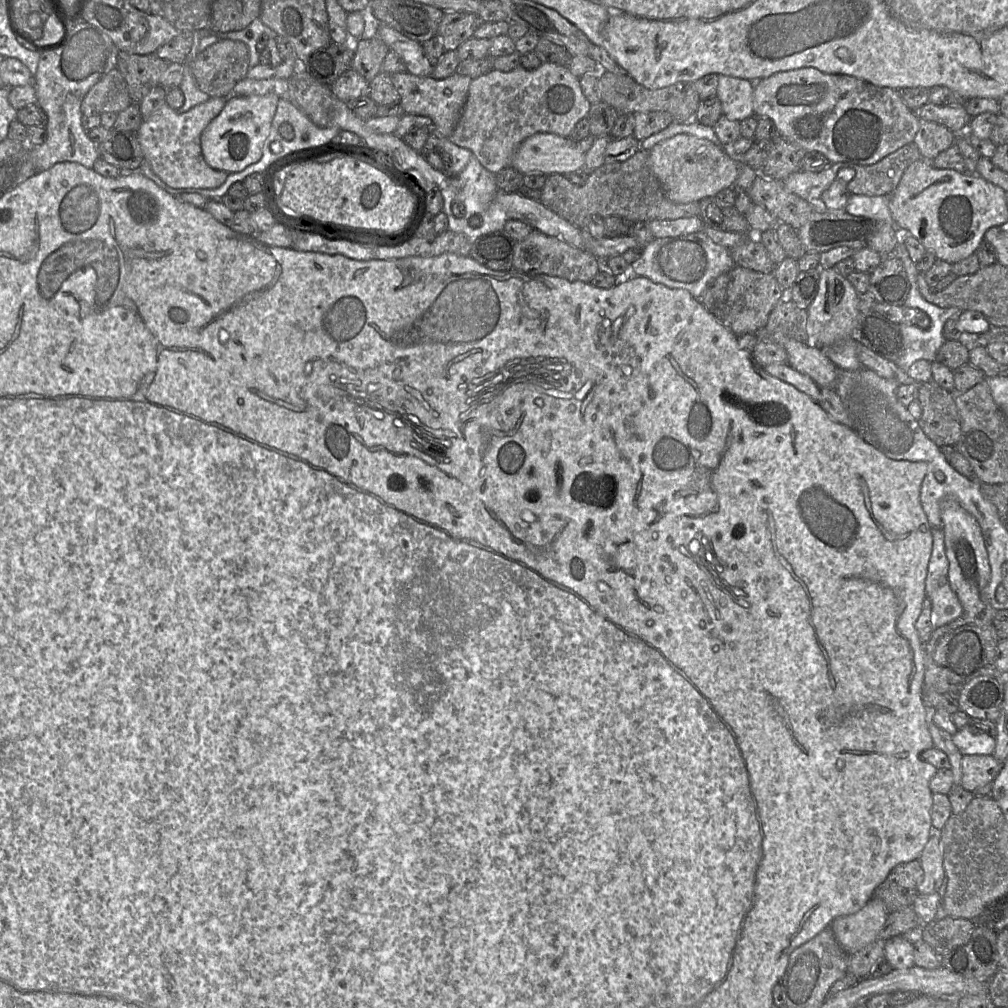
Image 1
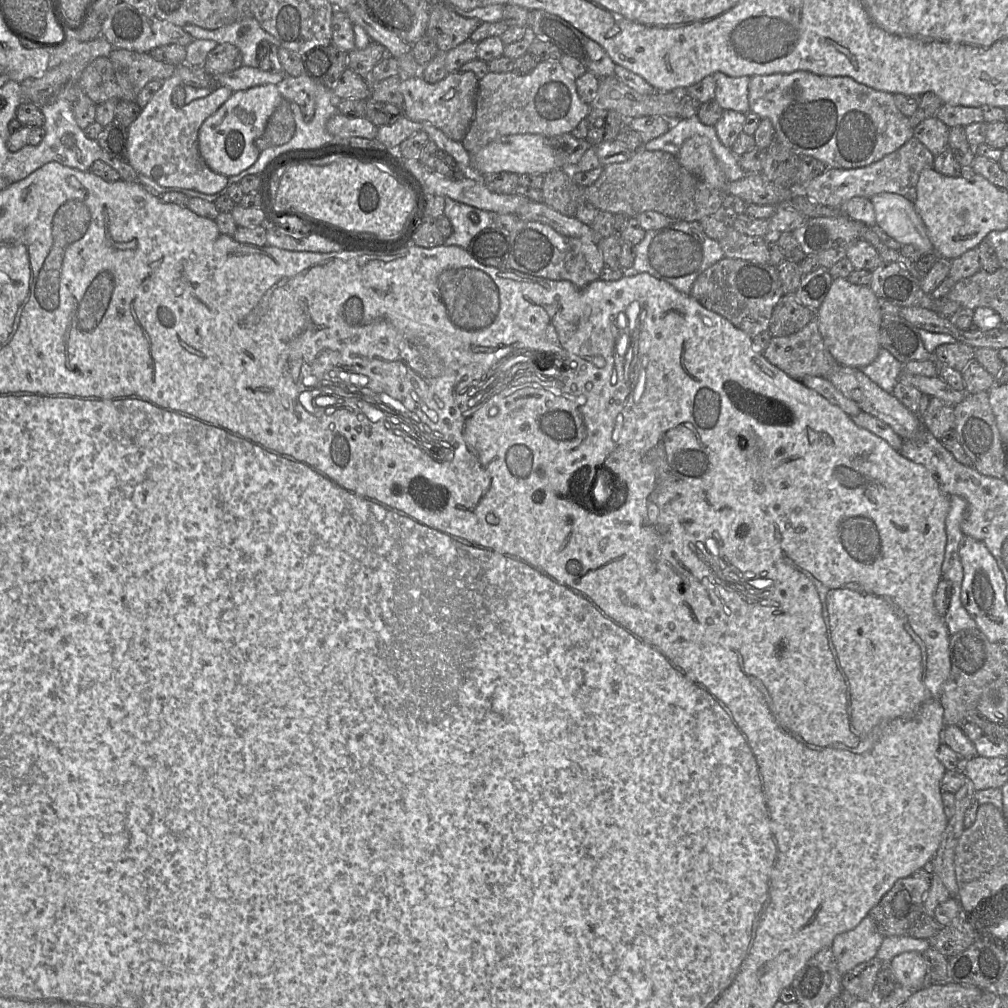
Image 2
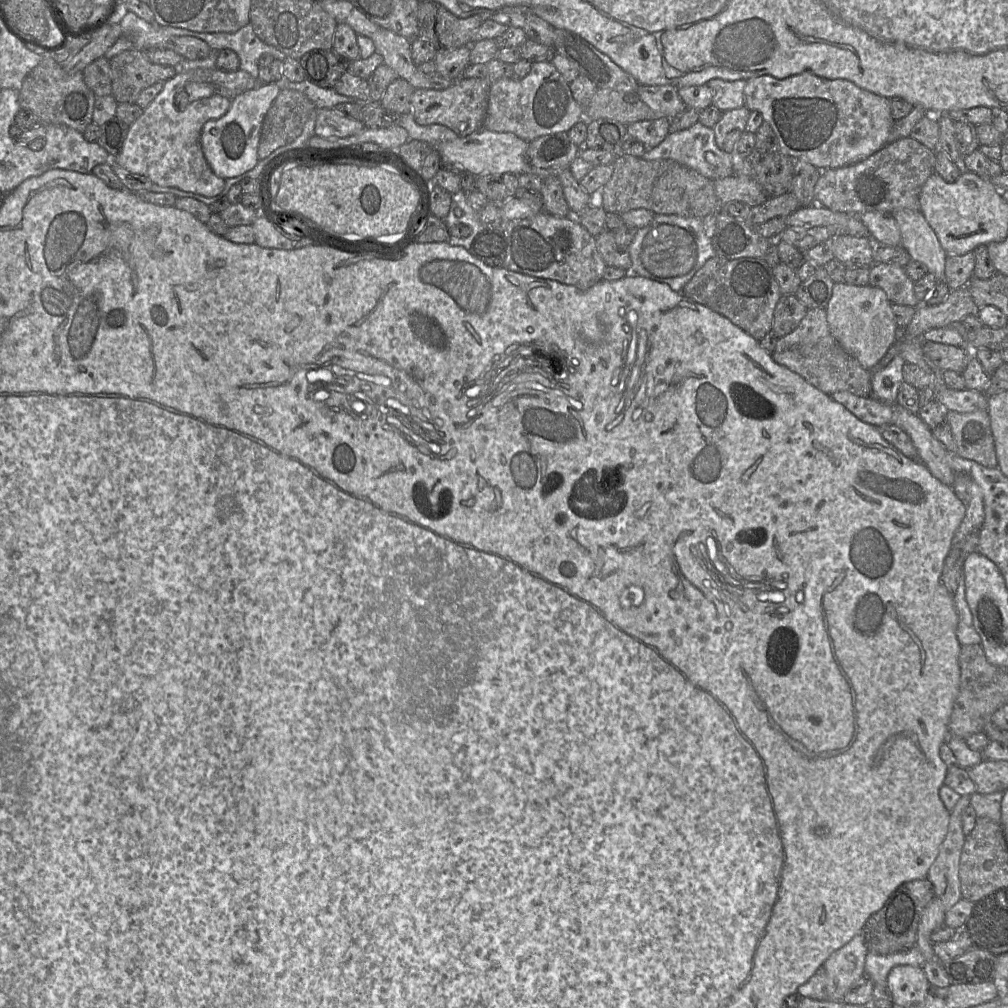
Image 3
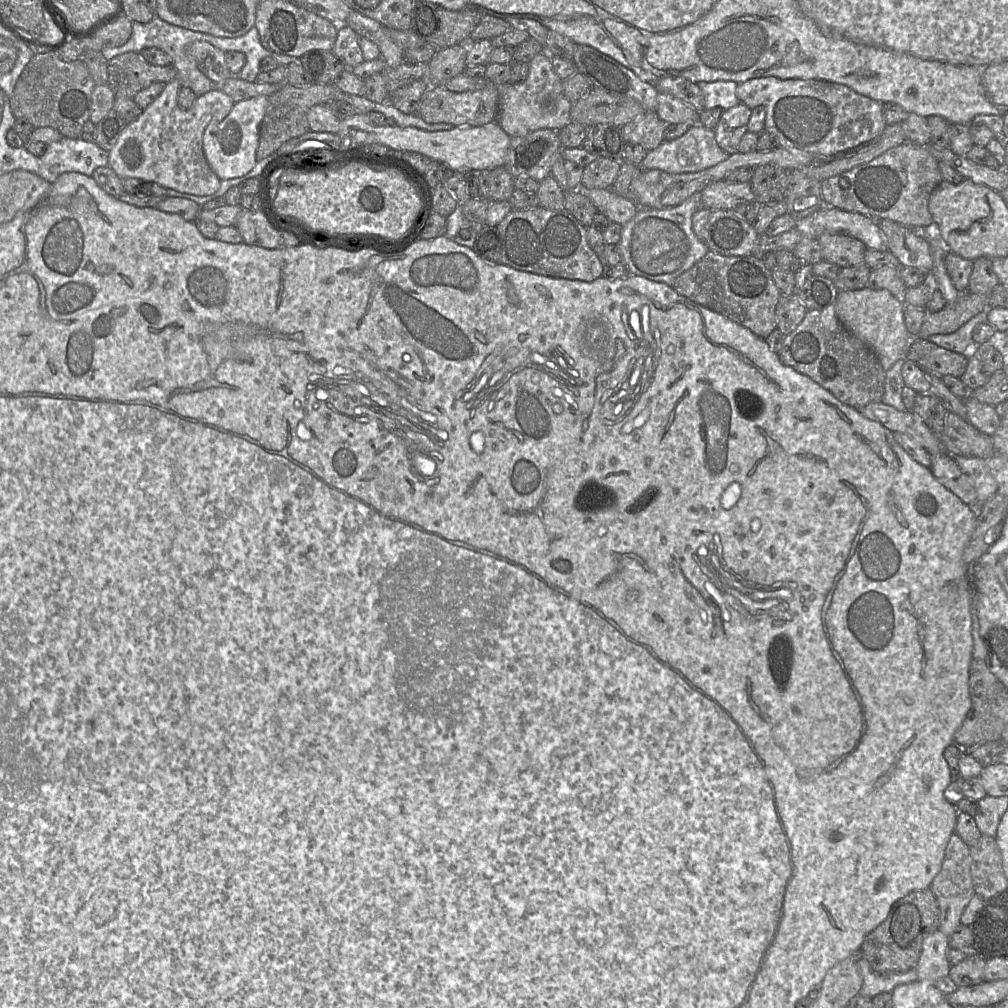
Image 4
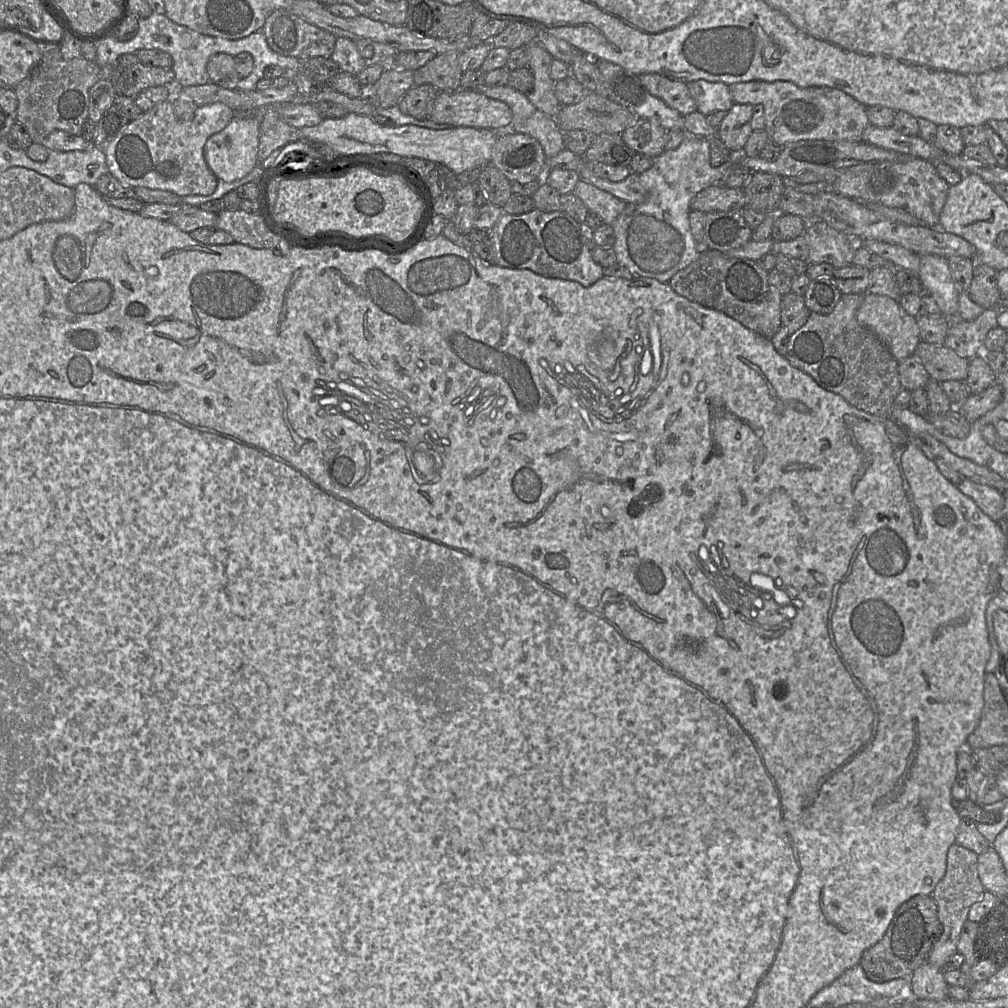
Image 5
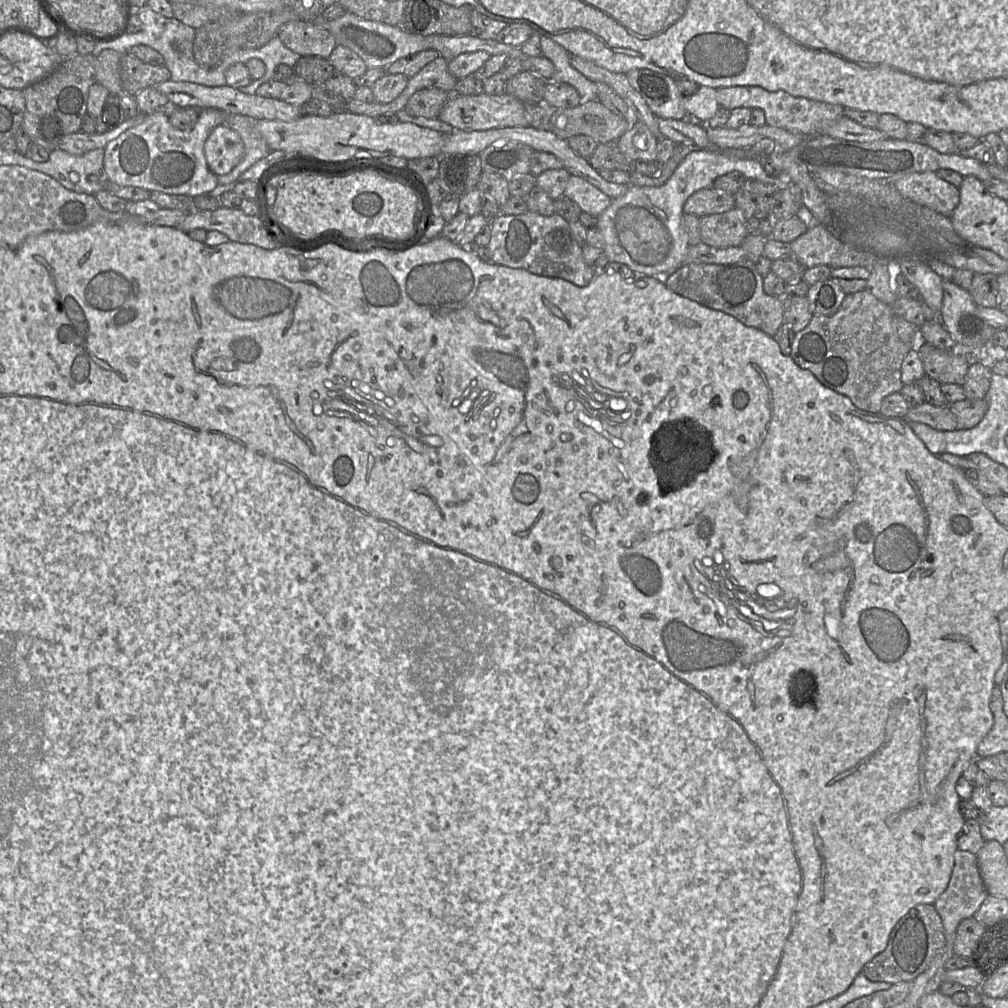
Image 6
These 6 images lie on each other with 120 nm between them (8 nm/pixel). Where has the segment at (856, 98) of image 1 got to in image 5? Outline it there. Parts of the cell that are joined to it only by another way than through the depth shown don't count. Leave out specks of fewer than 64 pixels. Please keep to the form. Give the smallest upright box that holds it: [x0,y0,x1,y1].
[730,81,870,146]

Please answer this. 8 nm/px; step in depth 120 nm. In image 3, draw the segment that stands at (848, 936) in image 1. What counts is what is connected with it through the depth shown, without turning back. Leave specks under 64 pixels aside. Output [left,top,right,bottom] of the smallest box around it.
[823,932,868,1001]

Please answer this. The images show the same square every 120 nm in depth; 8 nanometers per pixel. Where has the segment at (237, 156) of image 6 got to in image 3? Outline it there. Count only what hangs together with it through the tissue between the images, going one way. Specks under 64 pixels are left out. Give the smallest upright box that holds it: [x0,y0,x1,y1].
[200,83,281,179]

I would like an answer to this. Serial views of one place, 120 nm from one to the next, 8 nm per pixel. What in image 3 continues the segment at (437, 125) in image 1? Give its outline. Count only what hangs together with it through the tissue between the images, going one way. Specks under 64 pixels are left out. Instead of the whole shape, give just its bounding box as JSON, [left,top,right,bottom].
[411,77,494,137]

